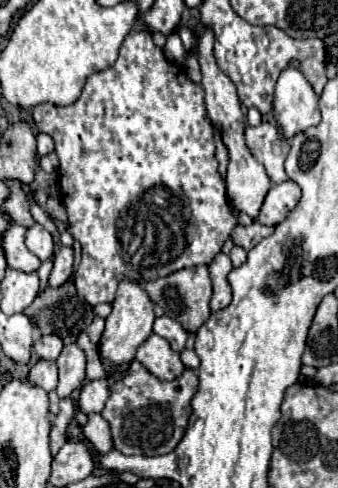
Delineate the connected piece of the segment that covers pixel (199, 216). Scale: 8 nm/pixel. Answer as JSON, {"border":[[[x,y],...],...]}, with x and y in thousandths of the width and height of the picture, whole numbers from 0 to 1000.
{"border":[[[391,61],[361,94],[355,94],[355,111],[349,123],[337,127],[337,135],[302,143],[302,148],[278,148],[272,156],[254,160],[254,172],[243,180],[243,197],[207,213],[207,217],[160,217],[160,213],[112,213],[101,217],[101,254],[112,262],[112,270],[130,270],[142,279],[154,279],[154,287],[166,291],[166,316],[178,328],[178,389],[183,389],[183,418],[195,426],[201,451],[207,451],[207,467],[201,475],[237,496],[243,504],[243,529],[237,529],[237,545],[225,549],[225,566],[219,566],[219,582],[237,607],[254,611],[254,619],[266,627],[284,627],[296,619],[337,619],[337,598],[355,574],[391,574],[391,578],[426,578],[426,574],[462,574],[473,566],[497,566],[533,549],[556,549],[556,545],[586,545],[586,541],[621,541],[621,533],[633,533],[633,525],[657,512],[663,496],[680,488],[692,463],[698,463],[698,447],[686,443],[680,426],[675,426],[675,406],[669,406],[669,381],[645,357],[645,328],[639,328],[639,266],[627,258],[627,250],[615,246],[609,221],[604,221],[604,184],[592,172],[568,168],[544,139],[527,131],[509,131],[491,123],[479,98],[467,98],[450,86],[450,74],[426,61]]]}

